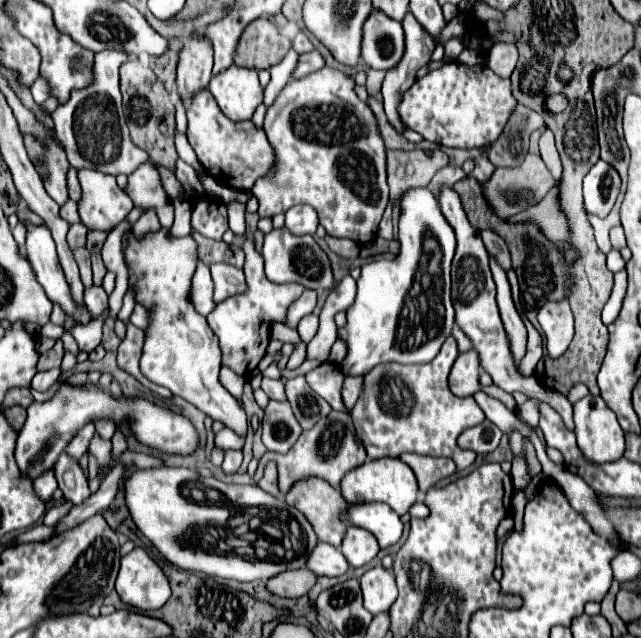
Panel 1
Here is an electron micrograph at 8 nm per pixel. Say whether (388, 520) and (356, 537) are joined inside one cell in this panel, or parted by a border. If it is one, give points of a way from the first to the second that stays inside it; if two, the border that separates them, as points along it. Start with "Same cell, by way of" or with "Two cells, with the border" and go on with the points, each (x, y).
Two cells, with the border (348, 526), (353, 525), (369, 530), (371, 534), (375, 535), (382, 551)

